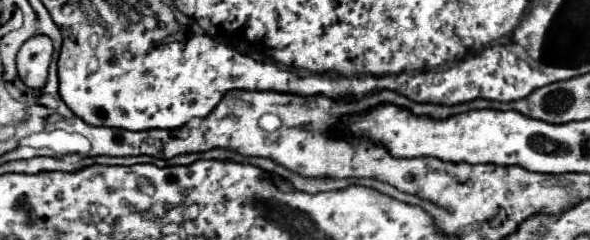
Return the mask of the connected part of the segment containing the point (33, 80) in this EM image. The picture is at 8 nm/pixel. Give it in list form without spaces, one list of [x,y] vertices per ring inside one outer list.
[[[38,35],[38,39],[28,39],[24,47],[20,47],[16,63],[18,75],[24,85],[32,89],[42,89],[48,79],[48,67],[52,61],[52,41],[46,35]]]

